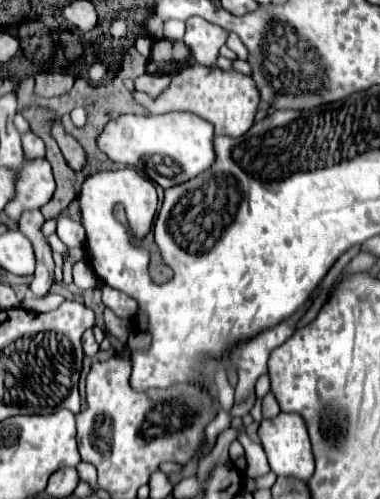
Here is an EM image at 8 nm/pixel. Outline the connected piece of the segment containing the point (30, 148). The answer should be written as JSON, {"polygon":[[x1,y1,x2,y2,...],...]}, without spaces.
{"polygon":[[24,133,22,135,22,145,24,145,24,155,26,159,34,161,34,159,40,159,46,155,46,149,44,149,44,143,40,137,36,137,34,133]]}

